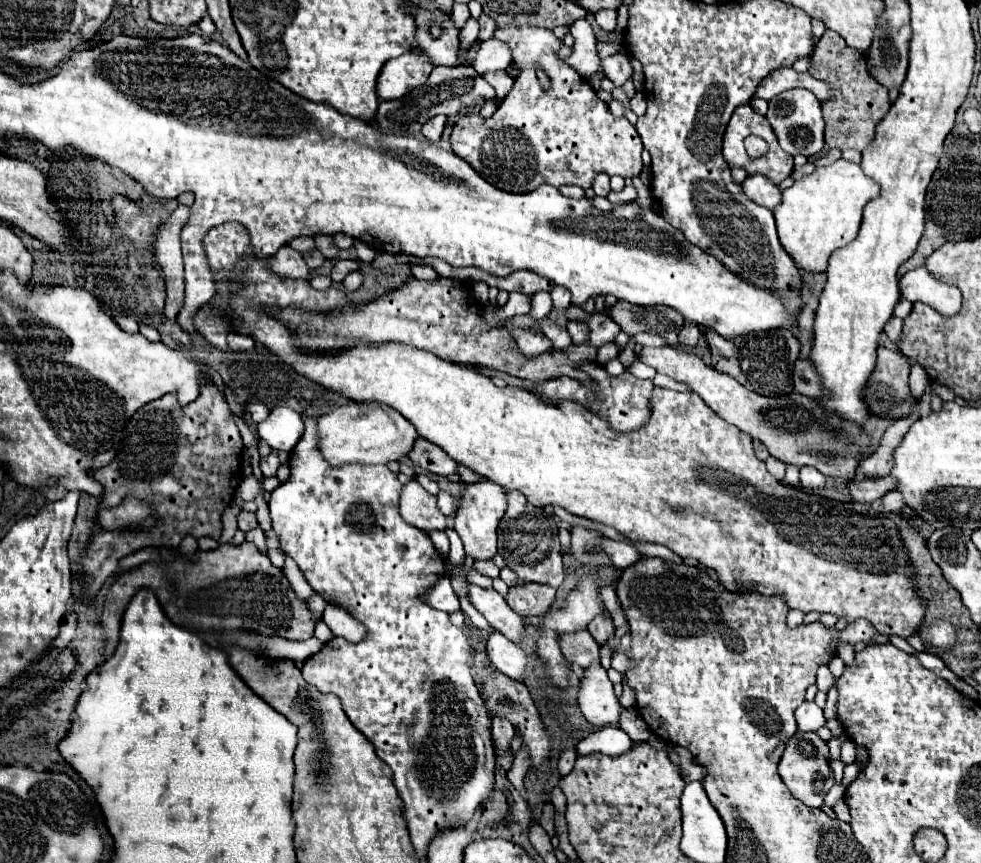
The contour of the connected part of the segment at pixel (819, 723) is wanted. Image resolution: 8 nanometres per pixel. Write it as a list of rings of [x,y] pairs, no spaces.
[[[804,700],[798,708],[796,708],[796,722],[798,722],[798,730],[800,732],[816,732],[818,728],[822,728],[826,724],[822,708],[816,706],[816,702],[808,702]]]

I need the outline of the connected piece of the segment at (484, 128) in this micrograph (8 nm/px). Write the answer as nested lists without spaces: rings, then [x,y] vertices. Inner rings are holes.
[[[504,26],[494,30],[494,38],[508,44],[520,74],[492,118],[482,120],[480,114],[466,114],[454,124],[450,136],[452,150],[484,180],[504,192],[532,192],[540,184],[554,184],[556,188],[576,184],[588,190],[600,172],[624,178],[642,172],[642,140],[636,128],[626,118],[614,120],[590,84],[558,58],[564,42],[552,30]],[[536,66],[542,66],[552,80],[546,92],[538,84]]]

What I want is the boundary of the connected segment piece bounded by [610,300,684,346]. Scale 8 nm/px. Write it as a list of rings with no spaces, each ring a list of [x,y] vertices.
[[[618,300],[616,306],[610,308],[610,316],[626,334],[652,332],[662,336],[670,346],[678,344],[678,334],[684,326],[684,318],[668,306],[642,308],[626,300]]]

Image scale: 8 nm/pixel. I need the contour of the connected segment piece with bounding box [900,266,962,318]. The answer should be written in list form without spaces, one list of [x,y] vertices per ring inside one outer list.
[[[924,266],[910,270],[900,280],[900,292],[910,302],[924,302],[940,316],[950,318],[961,309],[962,294],[956,286],[934,278]]]

